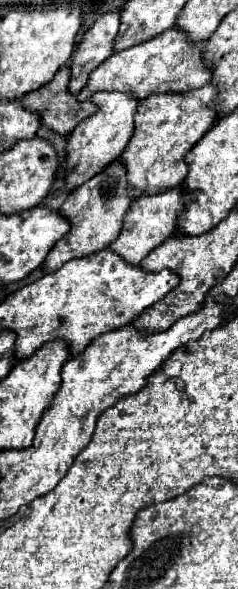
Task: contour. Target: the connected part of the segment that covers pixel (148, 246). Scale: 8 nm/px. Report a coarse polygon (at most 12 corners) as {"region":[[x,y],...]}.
{"region":[[178,185],[140,195],[108,245],[140,263],[178,229]]}

